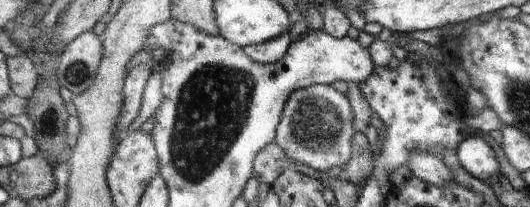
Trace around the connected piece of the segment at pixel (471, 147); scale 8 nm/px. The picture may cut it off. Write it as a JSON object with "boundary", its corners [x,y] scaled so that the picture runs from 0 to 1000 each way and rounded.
{"boundary":[[[894,643],[866,700],[860,749],[864,787],[883,845],[923,884],[943,841],[943,797],[928,710],[917,691],[904,643]]]}

